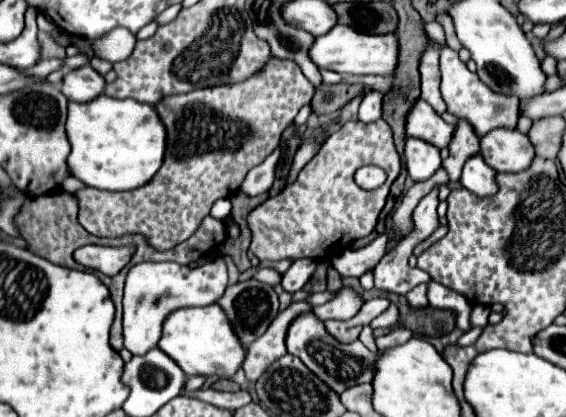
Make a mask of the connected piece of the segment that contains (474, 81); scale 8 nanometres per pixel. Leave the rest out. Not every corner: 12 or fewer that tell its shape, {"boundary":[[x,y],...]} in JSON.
{"boundary":[[432,38],[450,114],[478,136],[516,128],[518,96],[492,92]]}

